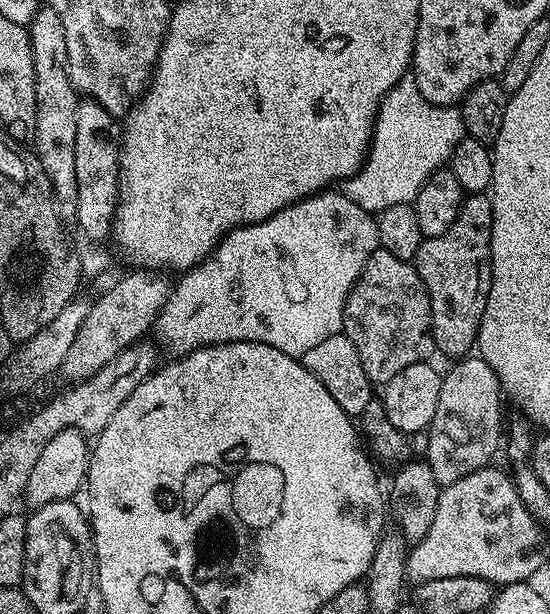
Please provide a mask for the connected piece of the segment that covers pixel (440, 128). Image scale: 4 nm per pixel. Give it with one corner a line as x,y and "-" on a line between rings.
403,78
384,94
374,119
374,137
366,161
353,176
341,181
340,191
365,212
377,214
388,206
414,201
420,186
449,161
460,139
460,112
449,104
433,104
420,94
412,78

